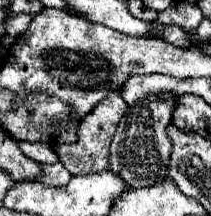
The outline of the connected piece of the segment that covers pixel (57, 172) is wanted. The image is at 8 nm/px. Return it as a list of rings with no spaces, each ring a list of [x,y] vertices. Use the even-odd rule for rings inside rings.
[[[42,163],[42,179],[36,179],[36,181],[42,181],[44,185],[52,185],[52,187],[62,187],[70,181],[70,177],[72,175],[66,171],[62,163],[56,163],[56,165]]]

